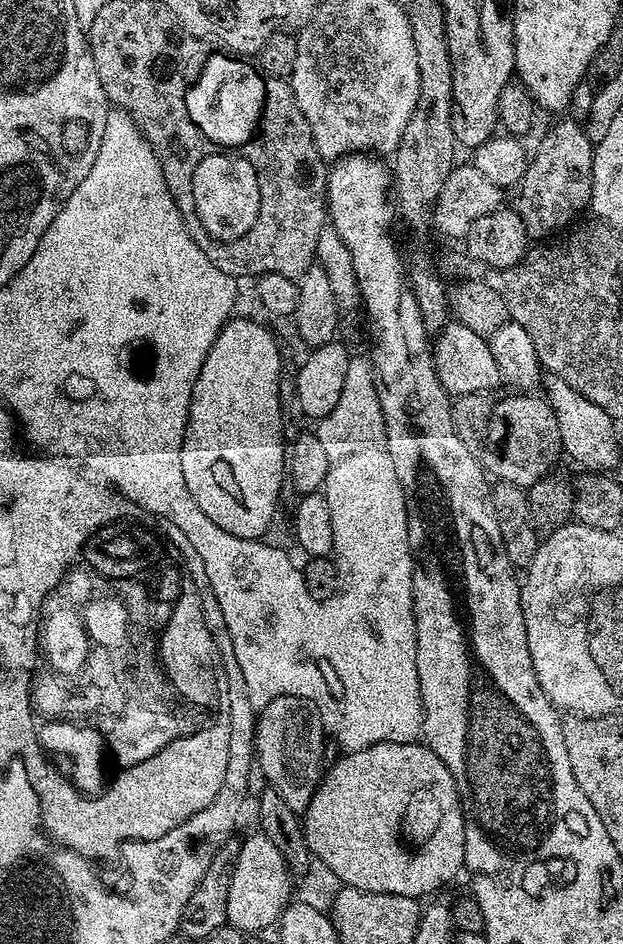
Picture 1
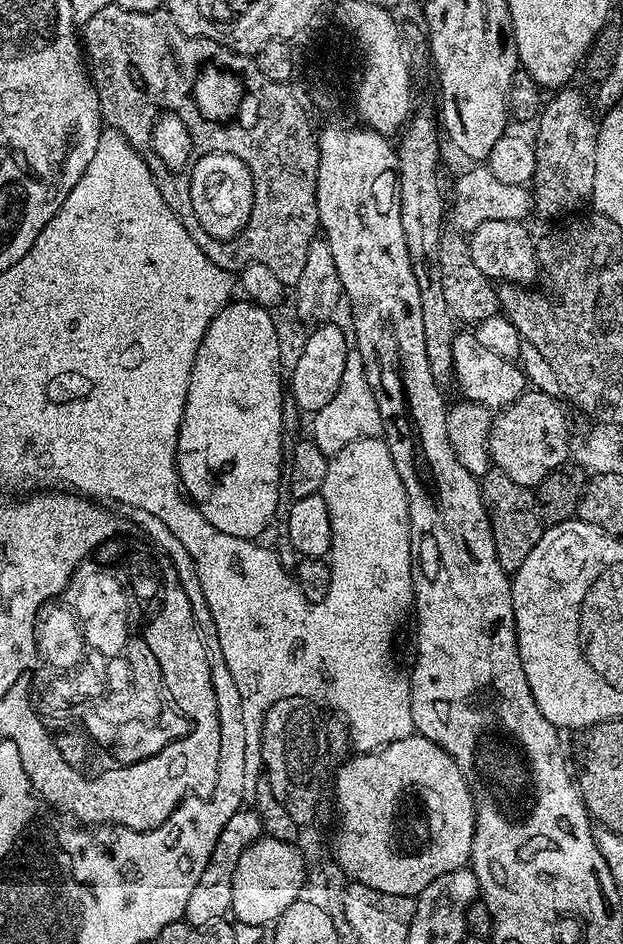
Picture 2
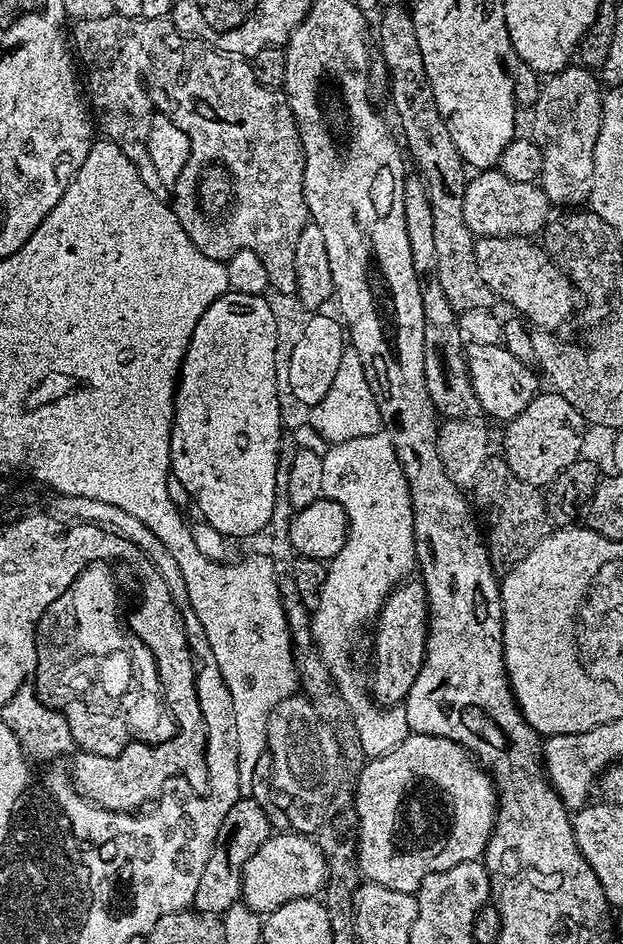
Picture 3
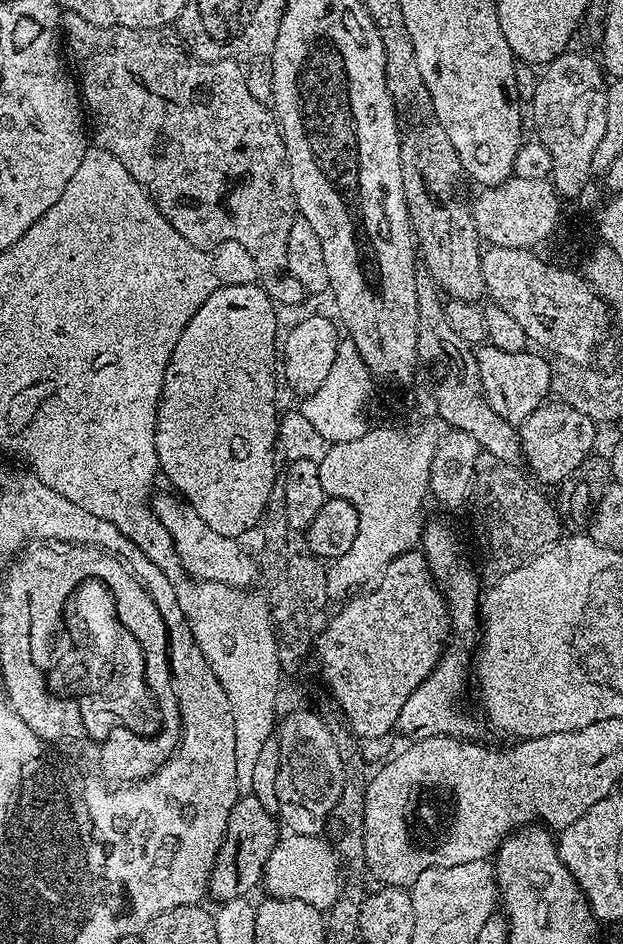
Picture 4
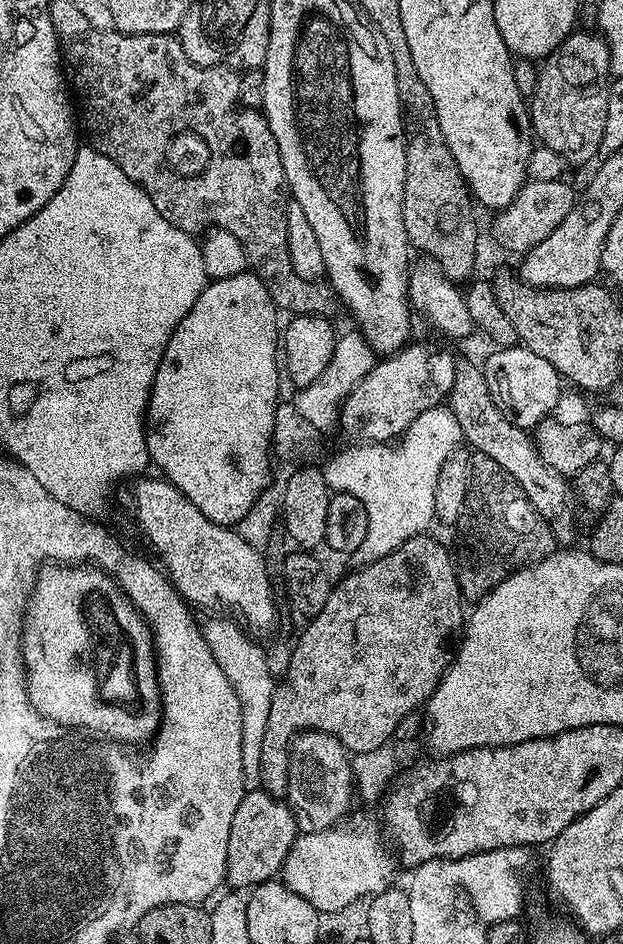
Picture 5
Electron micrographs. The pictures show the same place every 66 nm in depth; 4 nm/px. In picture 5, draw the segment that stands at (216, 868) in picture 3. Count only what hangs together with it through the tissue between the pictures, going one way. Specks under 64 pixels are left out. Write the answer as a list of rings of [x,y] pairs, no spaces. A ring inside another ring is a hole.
[[[245,791],[242,802],[238,802],[238,810],[234,810],[234,822],[230,822],[226,880],[236,890],[251,890],[257,884],[265,884],[267,880],[279,877],[286,854],[290,854],[298,835],[296,819],[287,803],[266,791],[255,791]]]

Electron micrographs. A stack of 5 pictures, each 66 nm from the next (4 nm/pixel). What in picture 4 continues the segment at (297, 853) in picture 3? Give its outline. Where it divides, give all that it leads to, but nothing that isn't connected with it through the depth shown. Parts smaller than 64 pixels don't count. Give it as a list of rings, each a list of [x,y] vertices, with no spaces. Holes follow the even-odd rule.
[[[281,835],[264,867],[262,888],[277,900],[301,900],[321,910],[331,909],[342,887],[342,864],[336,849],[320,836]]]

